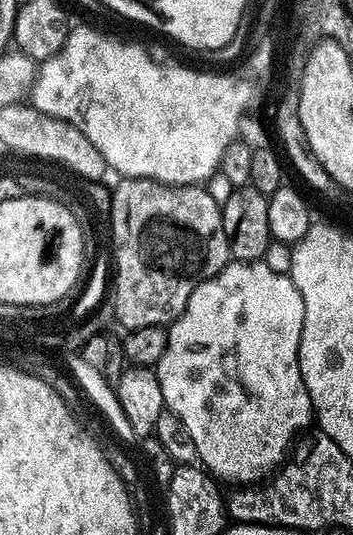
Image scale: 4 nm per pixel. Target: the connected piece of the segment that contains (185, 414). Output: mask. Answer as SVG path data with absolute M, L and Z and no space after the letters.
M263 260L232 261L224 266L221 273L216 273L210 279L198 283L198 287L194 287L182 315L167 326L166 351L162 351L162 359L154 366L158 375L158 383L162 383L162 399L167 412L178 415L178 419L182 419L182 427L186 427L186 431L190 431L190 439L194 439L199 464L213 478L219 479L221 482L233 481L231 484L236 487L248 487L261 479L267 478L285 460L297 434L307 430L313 424L312 400L306 391L306 383L300 374L300 340L302 339L303 318L302 295L298 291L298 287L294 287L289 274L270 271L270 267L264 264Z

